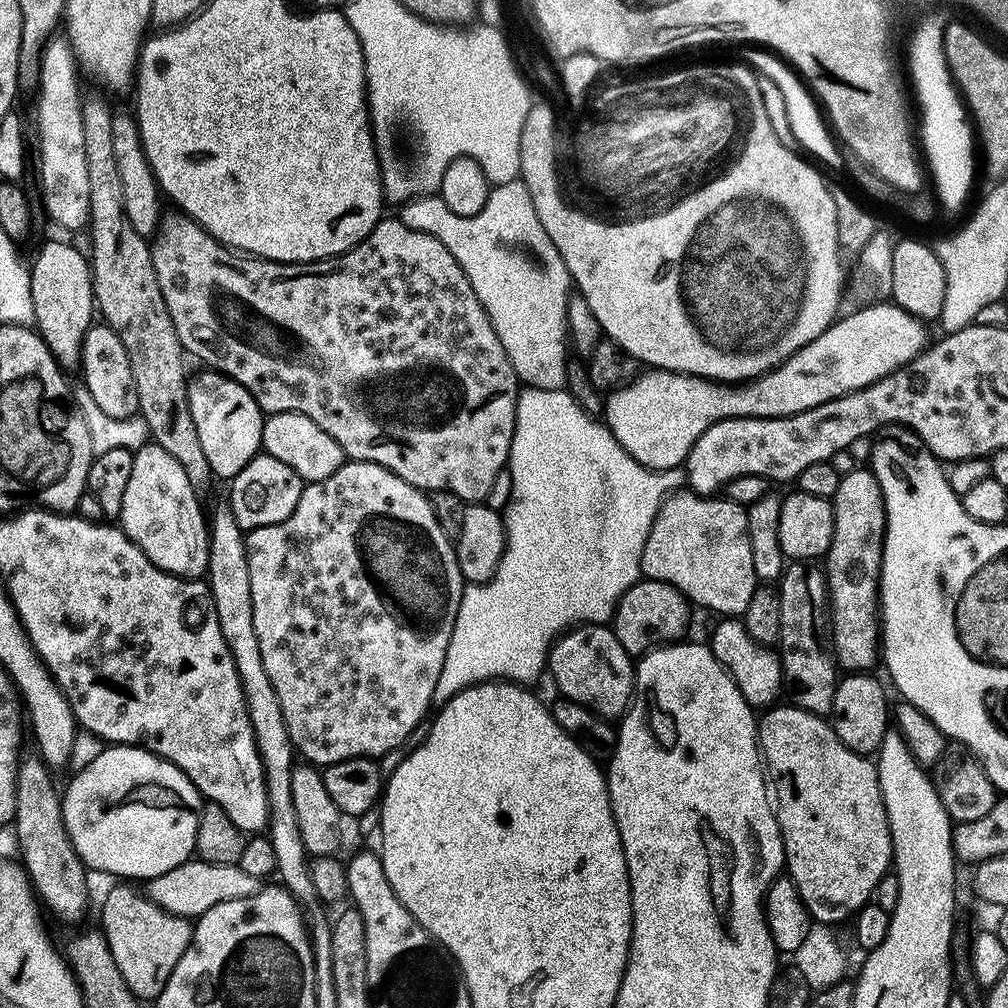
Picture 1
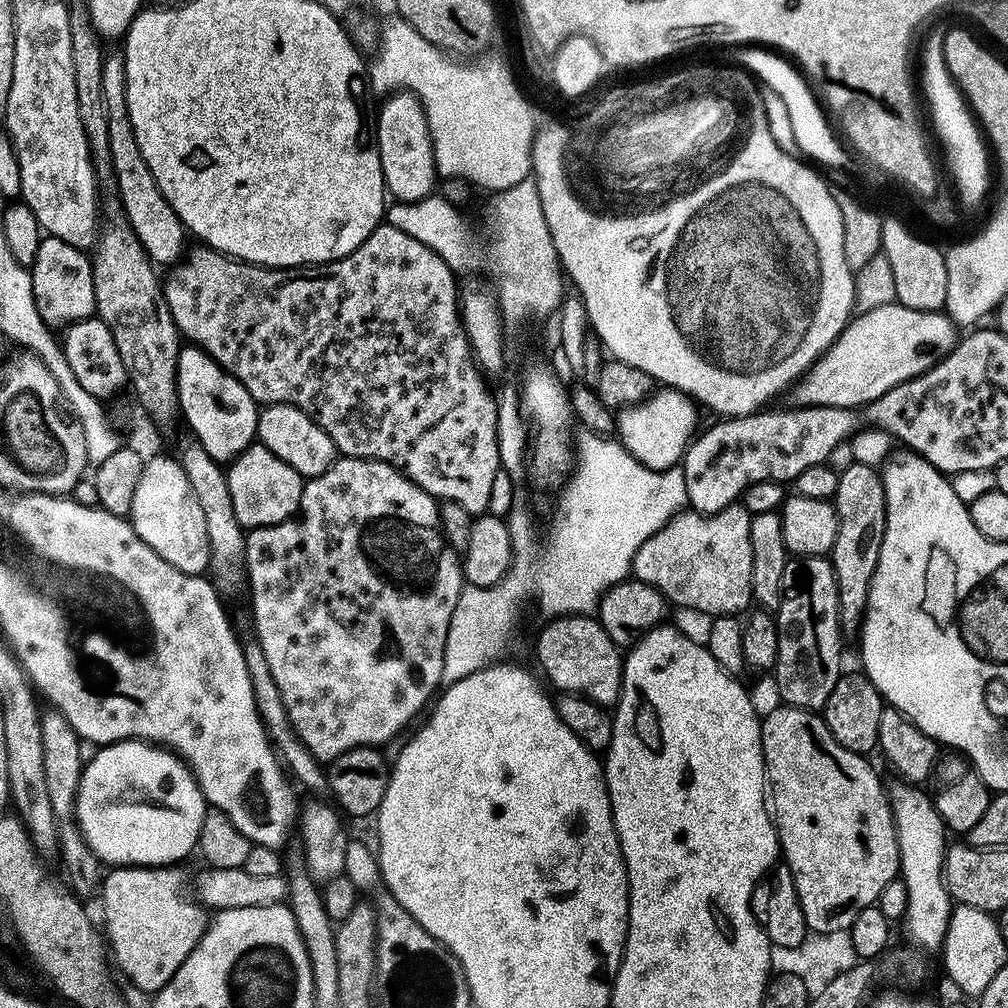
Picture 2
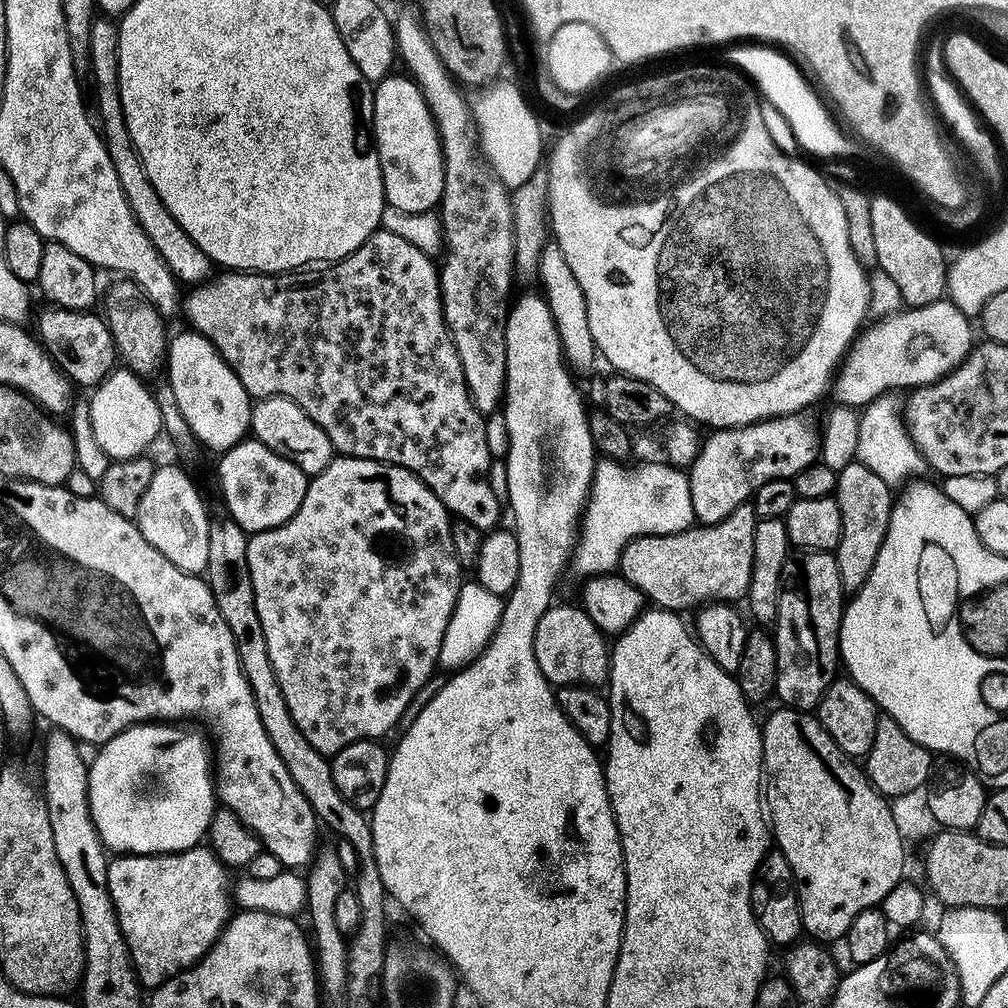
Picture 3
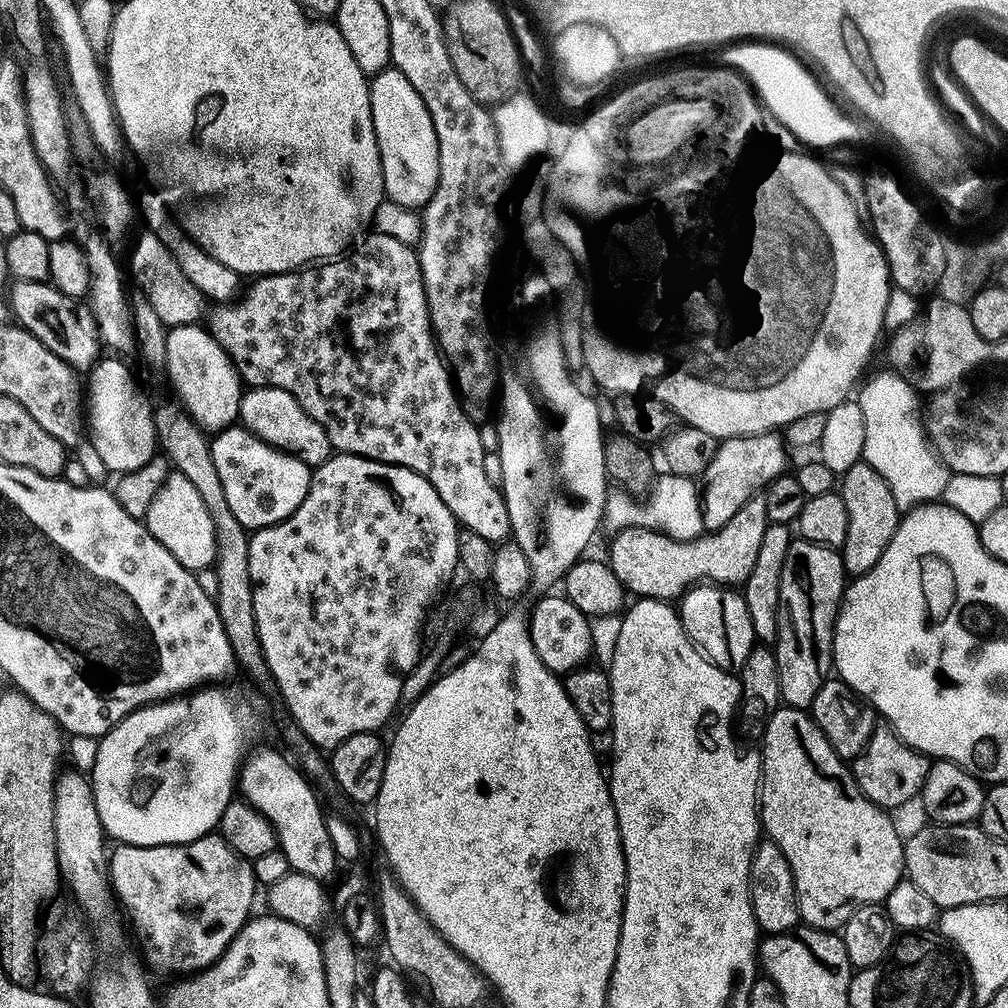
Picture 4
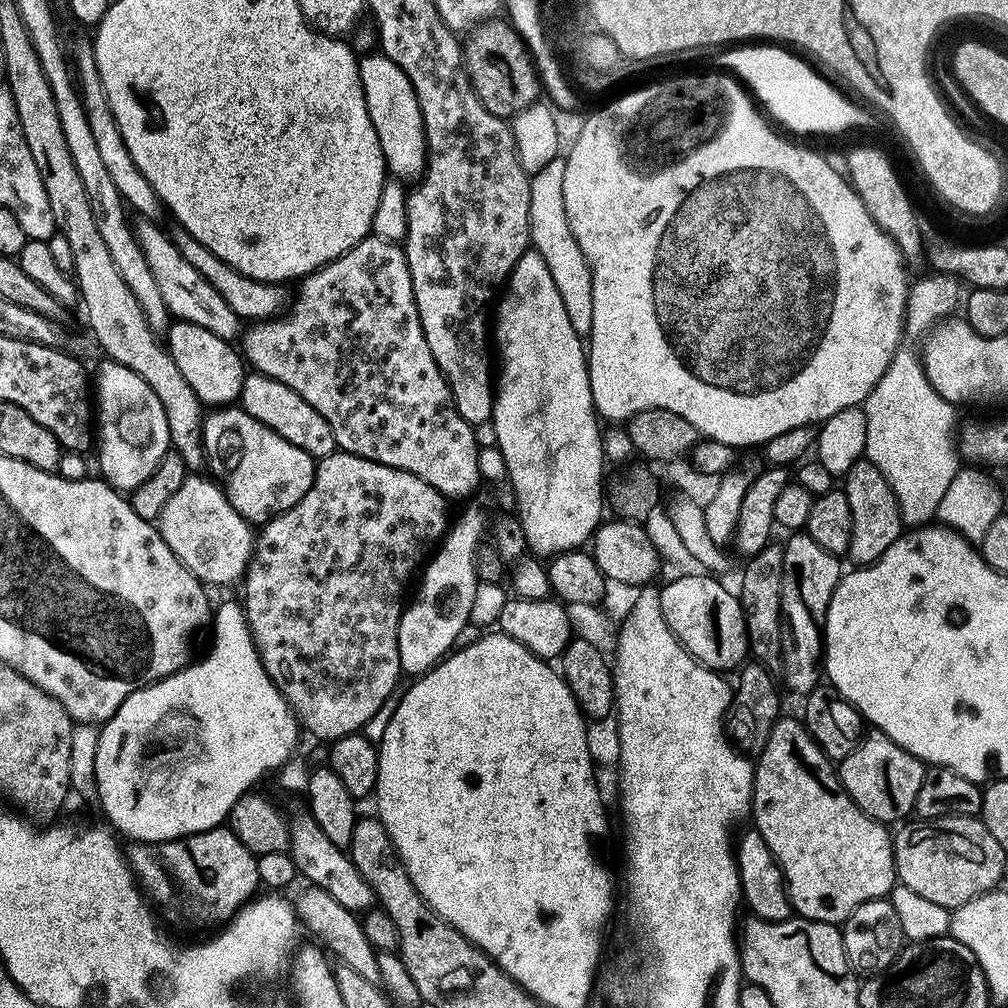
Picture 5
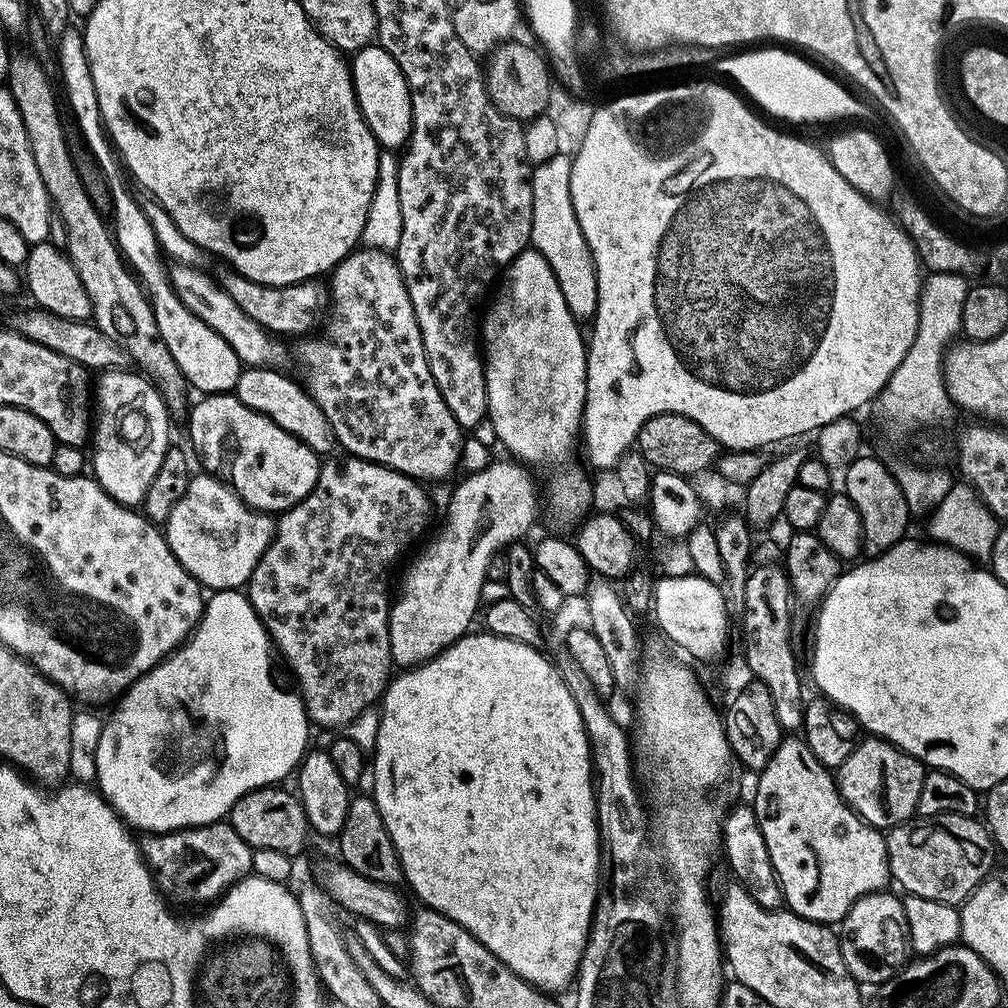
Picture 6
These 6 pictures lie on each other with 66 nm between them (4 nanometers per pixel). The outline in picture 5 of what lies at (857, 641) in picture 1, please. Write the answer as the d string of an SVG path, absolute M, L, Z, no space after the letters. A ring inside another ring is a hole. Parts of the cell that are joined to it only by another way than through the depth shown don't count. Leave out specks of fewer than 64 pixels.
M861 458L850 466L847 475L843 477L842 490L846 498L850 498L850 514L854 514L854 530L847 559L853 560L851 563L856 566L873 564L902 535L900 507L894 498L894 490L890 490L886 478L882 478L882 470L878 470L878 466L874 466L866 458Z

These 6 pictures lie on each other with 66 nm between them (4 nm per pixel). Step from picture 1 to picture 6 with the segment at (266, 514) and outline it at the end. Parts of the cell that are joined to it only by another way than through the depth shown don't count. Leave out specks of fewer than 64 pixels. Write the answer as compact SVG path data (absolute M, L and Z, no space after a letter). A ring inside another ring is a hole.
M204 394L200 401L191 405L186 417L188 436L192 439L191 451L196 451L195 459L204 463L203 471L227 482L237 494L256 512L279 514L287 512L302 498L306 498L314 490L318 482L318 474L322 463L321 457L310 446L306 446L294 434L282 430L266 414L258 414L250 410L235 394Z

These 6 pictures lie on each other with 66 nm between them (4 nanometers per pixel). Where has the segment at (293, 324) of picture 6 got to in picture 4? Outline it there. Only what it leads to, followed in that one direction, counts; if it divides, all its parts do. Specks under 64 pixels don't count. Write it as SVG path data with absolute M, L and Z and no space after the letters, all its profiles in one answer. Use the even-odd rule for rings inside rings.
M151 191L142 193L140 200L138 196L139 219L155 234L158 242L162 242L162 246L166 246L166 250L174 254L174 262L178 262L182 274L186 274L186 279L203 294L205 301L215 302L217 305L233 303L242 292L240 273L230 270L230 266L222 266L218 258L211 256L176 219L167 202L160 197L159 191Z

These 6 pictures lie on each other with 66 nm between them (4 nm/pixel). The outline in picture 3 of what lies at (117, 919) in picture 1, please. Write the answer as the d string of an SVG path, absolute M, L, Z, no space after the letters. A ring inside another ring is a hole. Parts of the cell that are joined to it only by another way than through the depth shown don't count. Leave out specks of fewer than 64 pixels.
M207 846L187 848L184 852L159 852L157 856L116 854L109 859L108 869L106 870L106 882L110 890L110 898L114 902L118 926L122 930L122 934L126 938L126 946L130 950L132 968L136 971L136 979L140 981L145 989L155 990L159 988L161 984L165 984L170 978L174 978L180 972L184 972L192 967L193 964L197 964L212 949L212 943L223 932L225 924L230 919L230 911L228 912L228 904L230 908L230 880L228 884L228 876L230 876L229 869L224 867L223 862Z

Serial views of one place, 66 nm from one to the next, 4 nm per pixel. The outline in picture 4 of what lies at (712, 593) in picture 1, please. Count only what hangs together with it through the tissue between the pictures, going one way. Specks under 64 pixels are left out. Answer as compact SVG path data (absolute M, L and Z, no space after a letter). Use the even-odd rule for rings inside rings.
M763 495L749 498L717 532L708 532L696 540L675 540L651 528L621 528L615 533L608 548L606 563L614 570L618 582L633 597L645 600L675 601L689 588L701 582L717 586L740 586L754 570L758 549L762 547L762 534L769 526Z

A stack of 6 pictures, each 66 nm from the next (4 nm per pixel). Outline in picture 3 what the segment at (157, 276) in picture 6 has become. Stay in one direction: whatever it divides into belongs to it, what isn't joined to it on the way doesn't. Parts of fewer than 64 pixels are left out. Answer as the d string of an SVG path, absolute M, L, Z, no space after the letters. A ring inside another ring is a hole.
M187 331L178 333L176 337L173 335L167 345L168 384L172 387L176 408L185 420L187 431L205 449L223 454L249 435L253 401L232 367L217 354L215 346L201 332Z

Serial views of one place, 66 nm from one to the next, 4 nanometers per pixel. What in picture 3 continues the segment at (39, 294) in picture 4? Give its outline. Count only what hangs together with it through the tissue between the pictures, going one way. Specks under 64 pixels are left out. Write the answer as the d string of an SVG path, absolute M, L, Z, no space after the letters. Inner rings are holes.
M55 306L44 307L48 308L41 310L35 331L40 343L44 345L45 352L55 360L73 385L80 387L81 384L82 387L88 388L87 390L95 389L118 364L114 338L105 317L100 314L95 316L95 311L92 310L79 312Z

